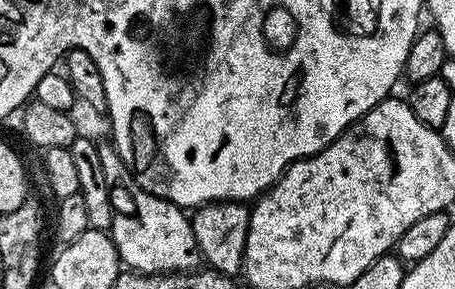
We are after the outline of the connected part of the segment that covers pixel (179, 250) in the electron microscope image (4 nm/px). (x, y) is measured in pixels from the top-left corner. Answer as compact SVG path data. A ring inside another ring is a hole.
M97 138L95 145L114 211L108 232L117 248L119 260L129 270L139 273L189 273L197 270L200 254L192 235L190 217L182 214L185 213L183 206L160 199L139 187L109 138Z

